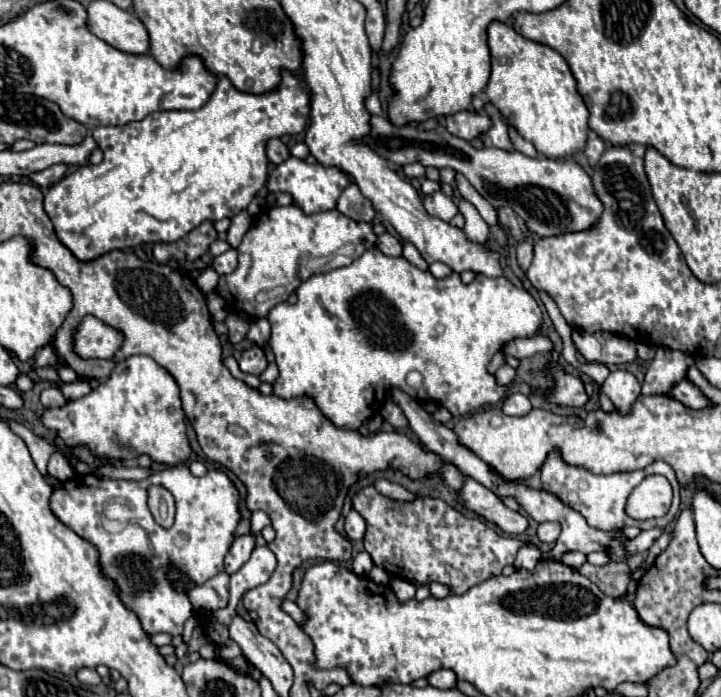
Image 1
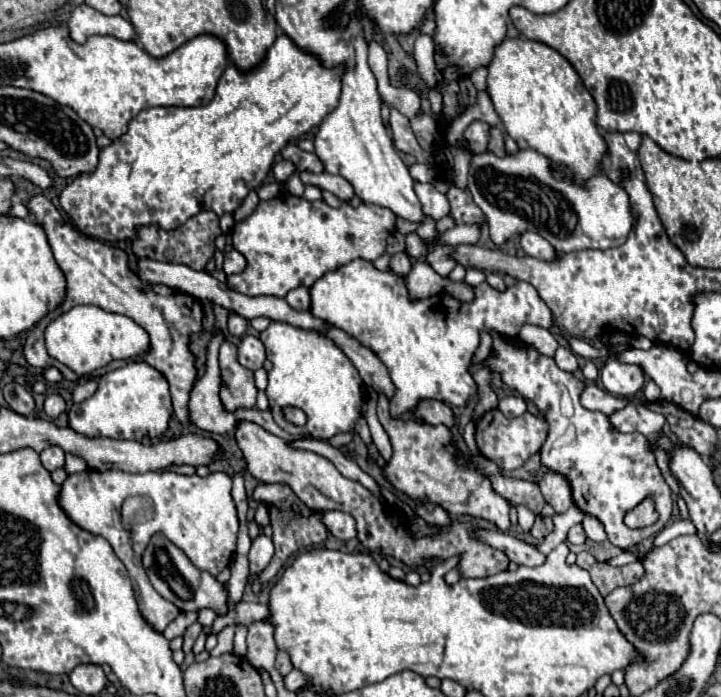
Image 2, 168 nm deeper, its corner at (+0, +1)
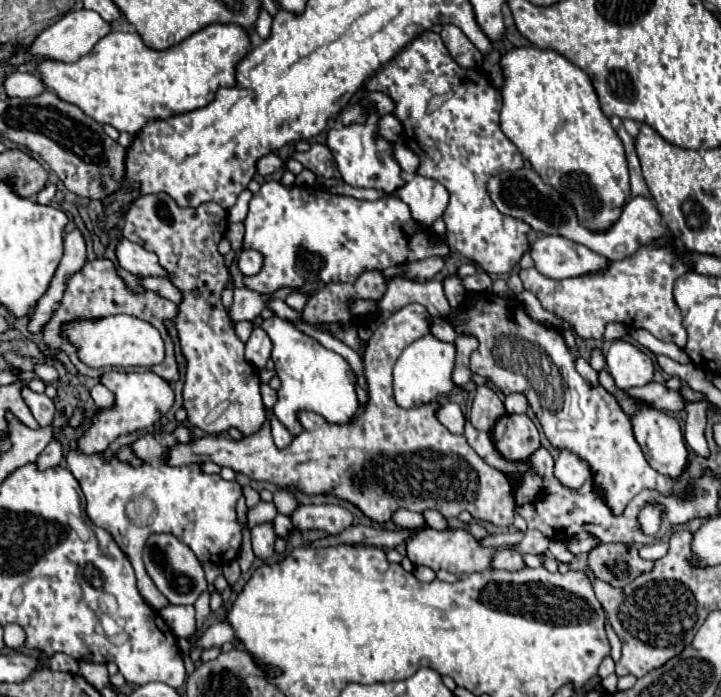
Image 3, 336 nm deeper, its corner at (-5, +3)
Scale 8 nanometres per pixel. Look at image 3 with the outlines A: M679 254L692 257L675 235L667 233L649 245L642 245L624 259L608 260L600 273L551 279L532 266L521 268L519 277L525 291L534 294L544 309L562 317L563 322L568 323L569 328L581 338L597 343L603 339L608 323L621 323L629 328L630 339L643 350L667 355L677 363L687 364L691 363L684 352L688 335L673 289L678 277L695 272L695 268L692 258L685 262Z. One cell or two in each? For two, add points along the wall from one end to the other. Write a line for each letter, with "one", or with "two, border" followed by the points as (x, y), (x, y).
A: two, border (629, 328), (643, 328), (661, 340), (673, 342), (683, 350)

